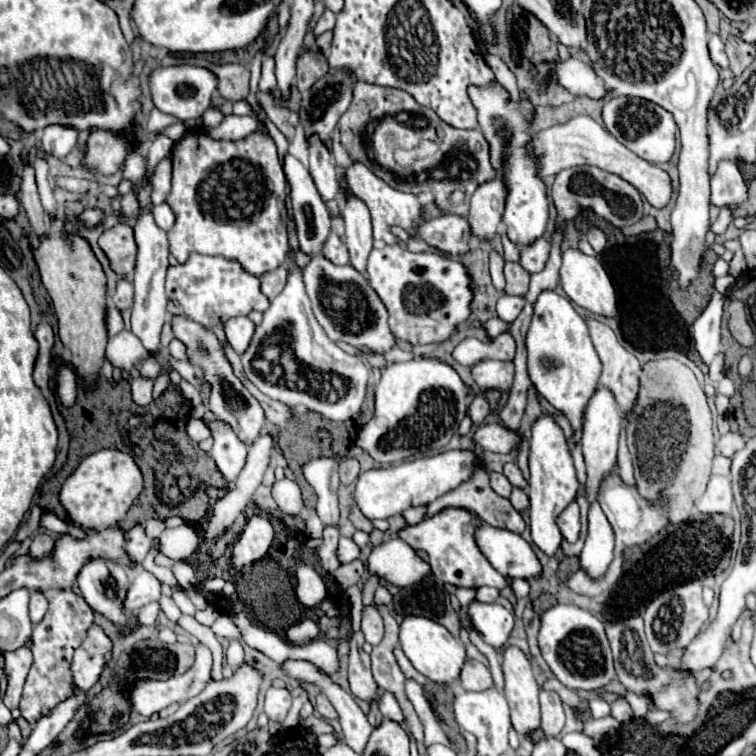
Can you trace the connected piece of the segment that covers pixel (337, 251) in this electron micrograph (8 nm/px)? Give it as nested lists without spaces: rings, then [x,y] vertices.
[[[330,233],[328,241],[324,243],[324,257],[328,257],[334,265],[348,265],[348,249],[336,233]]]

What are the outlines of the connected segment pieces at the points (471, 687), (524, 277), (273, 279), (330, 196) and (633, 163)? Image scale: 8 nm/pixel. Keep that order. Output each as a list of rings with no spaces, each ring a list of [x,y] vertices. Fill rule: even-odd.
[[[466,659],[458,681],[466,691],[484,691],[494,685],[490,669],[484,663],[474,661],[474,659]]]
[[[506,261],[504,263],[504,279],[506,279],[506,287],[504,287],[506,295],[520,295],[520,297],[524,297],[528,293],[530,273],[526,269],[522,269],[520,263]]]
[[[280,265],[274,271],[268,271],[260,277],[260,291],[268,297],[268,301],[272,301],[286,285],[286,267]]]
[[[316,135],[308,139],[308,153],[310,153],[310,173],[316,183],[316,189],[322,201],[326,203],[332,219],[338,219],[340,217],[340,203],[338,203],[340,177],[332,163],[332,153]]]
[[[578,115],[564,125],[538,131],[534,135],[534,151],[538,155],[540,177],[558,175],[562,169],[576,167],[576,165],[596,165],[596,167],[600,167],[604,171],[610,171],[610,173],[616,173],[622,179],[626,179],[628,183],[632,183],[658,209],[666,207],[668,201],[670,201],[672,185],[670,185],[668,173],[662,171],[660,167],[636,157],[636,153],[632,153],[620,141],[616,141],[608,133],[608,129],[598,125],[592,117]]]

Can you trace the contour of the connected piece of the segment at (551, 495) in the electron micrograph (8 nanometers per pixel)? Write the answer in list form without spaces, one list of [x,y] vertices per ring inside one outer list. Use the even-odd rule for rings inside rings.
[[[542,413],[532,425],[530,437],[530,483],[528,483],[528,497],[530,497],[530,531],[532,541],[546,553],[554,555],[562,543],[562,535],[556,527],[556,517],[568,507],[568,503],[576,497],[580,485],[576,479],[576,469],[572,463],[570,447],[564,437],[564,431],[556,423],[550,413]]]

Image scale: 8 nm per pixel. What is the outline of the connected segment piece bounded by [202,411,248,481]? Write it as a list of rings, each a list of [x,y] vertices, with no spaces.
[[[206,411],[202,421],[208,425],[214,445],[212,445],[212,459],[216,461],[220,473],[226,477],[226,481],[234,481],[238,473],[246,465],[246,455],[248,455],[248,445],[244,445],[236,433],[232,433],[230,425],[224,425],[212,411]]]

